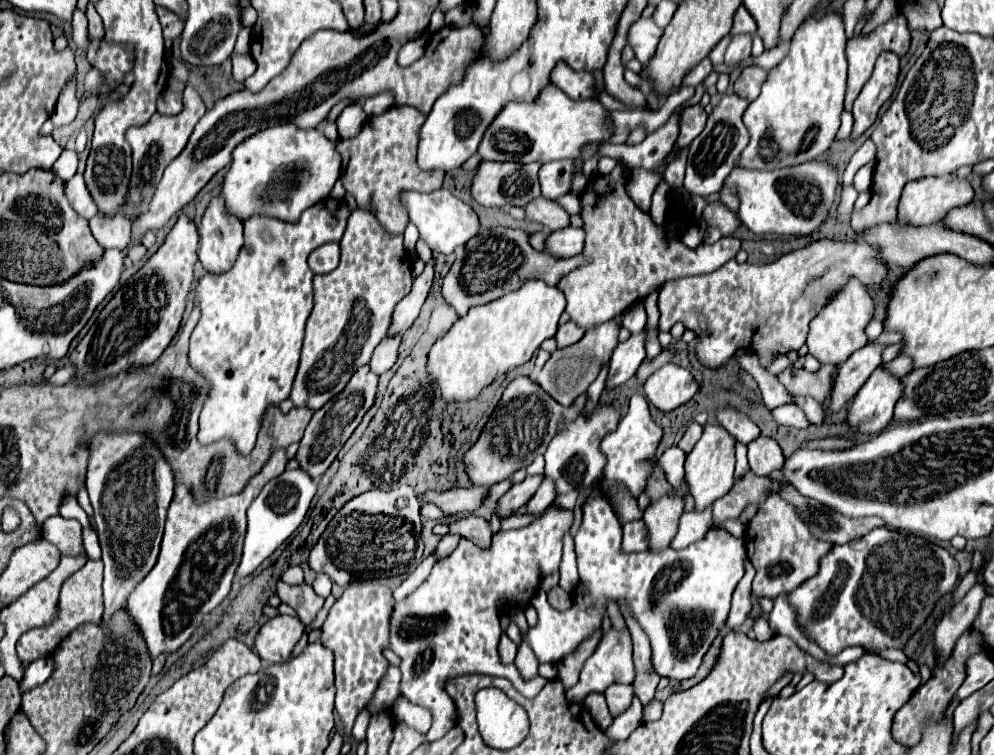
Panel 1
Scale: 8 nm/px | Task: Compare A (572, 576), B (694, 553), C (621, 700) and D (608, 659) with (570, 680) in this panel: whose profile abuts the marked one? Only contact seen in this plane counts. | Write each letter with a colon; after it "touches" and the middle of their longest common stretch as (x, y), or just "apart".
A: apart
B: touches (579, 645)
C: apart
D: touches (585, 661)

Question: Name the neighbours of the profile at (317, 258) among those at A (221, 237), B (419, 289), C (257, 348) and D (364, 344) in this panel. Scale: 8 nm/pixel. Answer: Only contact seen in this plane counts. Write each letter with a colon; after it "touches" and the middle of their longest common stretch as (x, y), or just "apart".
A: apart
B: apart
C: touches (314, 250)
D: touches (335, 267)

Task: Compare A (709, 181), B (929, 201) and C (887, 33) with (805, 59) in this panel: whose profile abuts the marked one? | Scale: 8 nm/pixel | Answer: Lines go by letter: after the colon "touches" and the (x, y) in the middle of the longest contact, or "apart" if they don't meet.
A: touches (748, 133)
B: apart
C: touches (847, 73)

